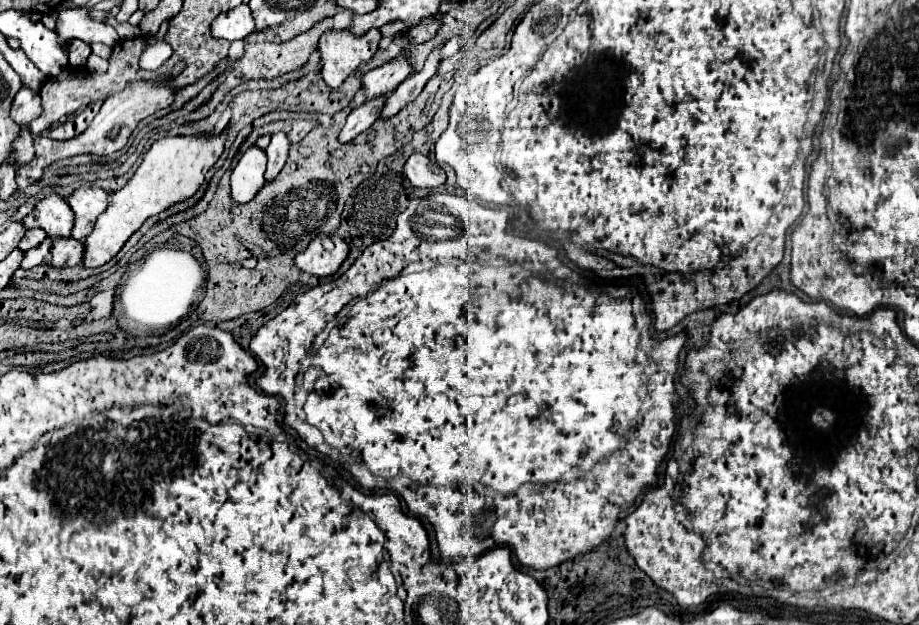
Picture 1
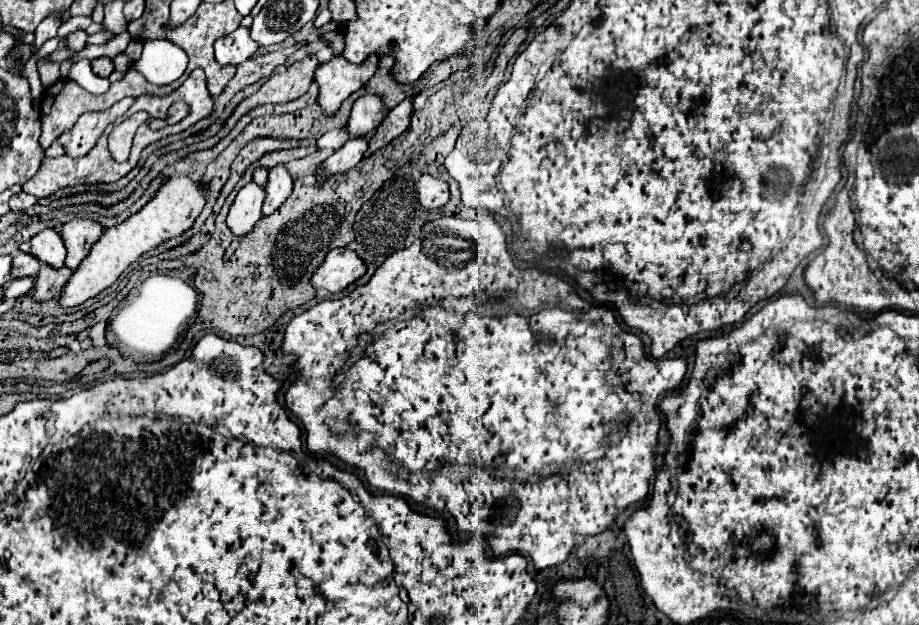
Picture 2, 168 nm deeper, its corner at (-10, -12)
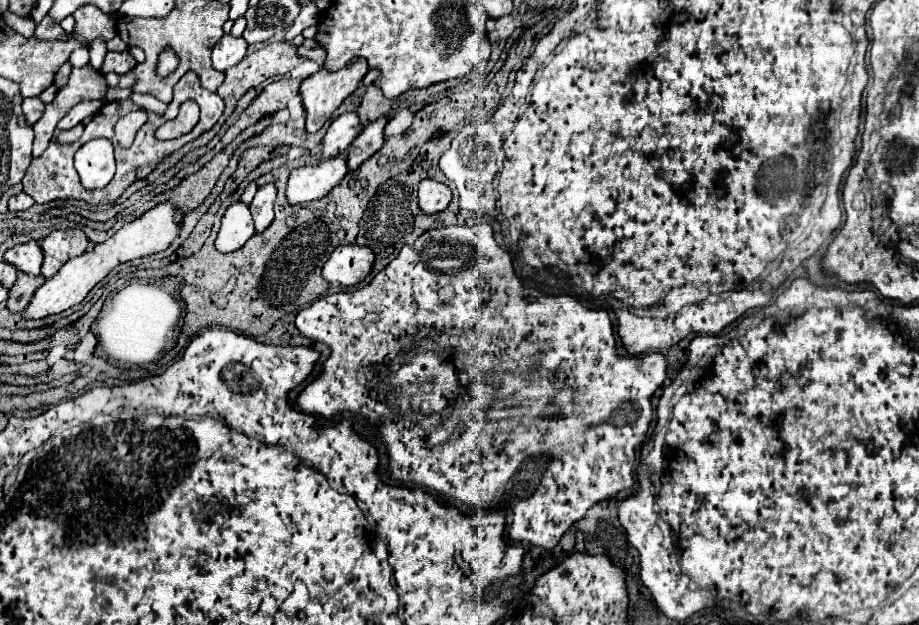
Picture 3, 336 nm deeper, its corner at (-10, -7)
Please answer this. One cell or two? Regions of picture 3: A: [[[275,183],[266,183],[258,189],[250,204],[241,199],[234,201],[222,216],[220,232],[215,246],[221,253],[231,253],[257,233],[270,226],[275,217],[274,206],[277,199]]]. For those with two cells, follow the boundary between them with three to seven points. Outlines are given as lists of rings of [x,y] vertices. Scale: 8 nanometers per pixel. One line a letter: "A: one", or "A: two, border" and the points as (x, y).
A: two, border (250, 204), (249, 211), (255, 233)

